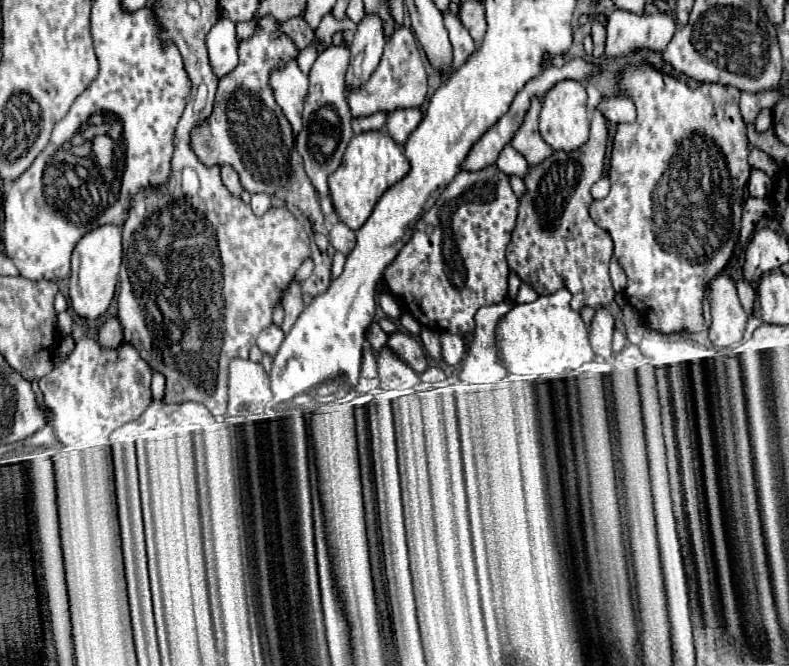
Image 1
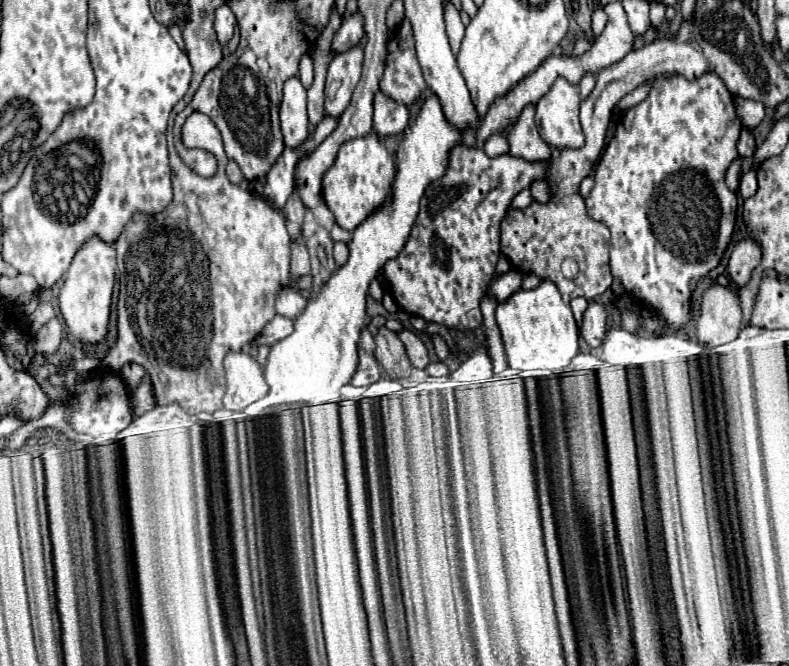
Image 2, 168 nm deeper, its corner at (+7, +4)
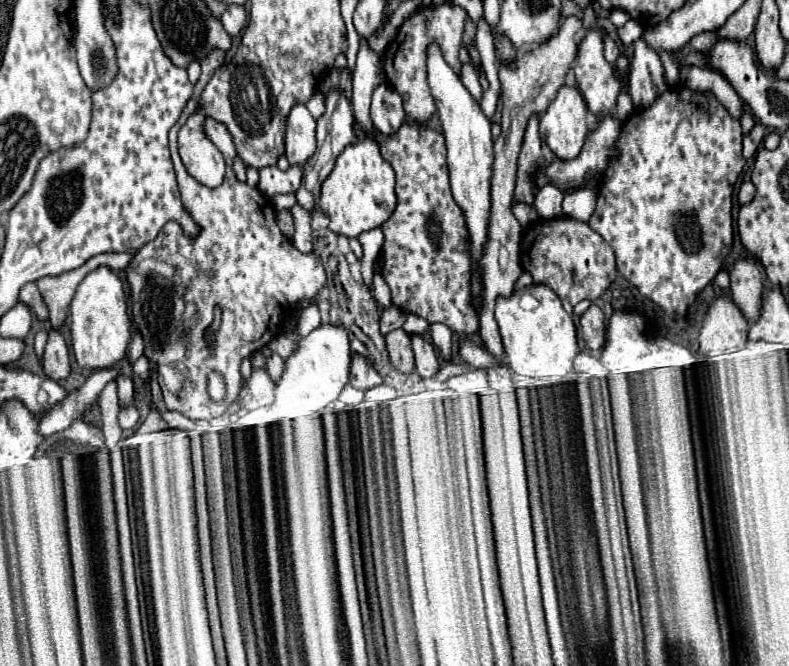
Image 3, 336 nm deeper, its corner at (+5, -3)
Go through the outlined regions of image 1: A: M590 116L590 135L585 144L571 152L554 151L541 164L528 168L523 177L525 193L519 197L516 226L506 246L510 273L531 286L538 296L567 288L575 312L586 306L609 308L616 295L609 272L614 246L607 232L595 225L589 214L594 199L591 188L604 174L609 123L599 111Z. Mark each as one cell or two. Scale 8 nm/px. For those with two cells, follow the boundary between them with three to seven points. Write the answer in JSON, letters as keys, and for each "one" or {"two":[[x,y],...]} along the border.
{"A":"one"}

